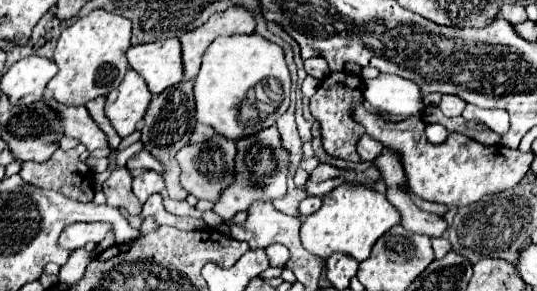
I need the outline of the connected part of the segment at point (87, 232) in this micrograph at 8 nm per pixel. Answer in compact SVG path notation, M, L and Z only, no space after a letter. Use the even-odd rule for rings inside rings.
M75 223L71 227L65 227L59 237L59 245L63 249L79 249L89 241L101 243L105 235L111 231L111 223Z

